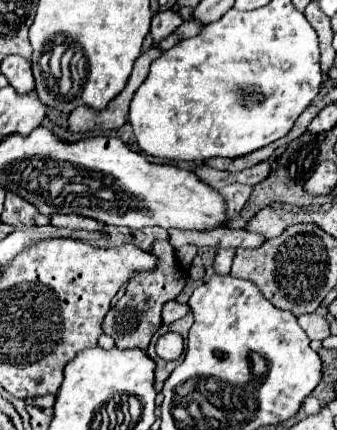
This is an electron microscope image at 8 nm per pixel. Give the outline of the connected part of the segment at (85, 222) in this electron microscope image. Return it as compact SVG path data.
M52 215L50 223L56 227L70 227L70 229L88 229L88 231L100 231L106 225L102 221L94 221L88 217L78 217L78 215Z

